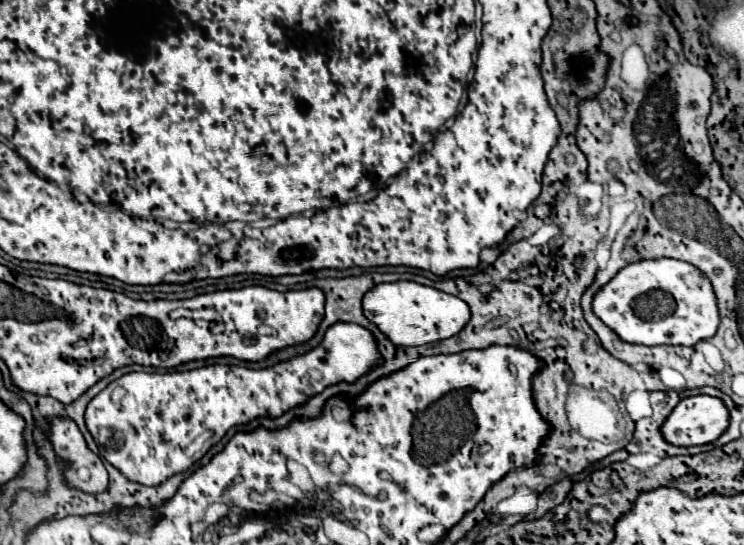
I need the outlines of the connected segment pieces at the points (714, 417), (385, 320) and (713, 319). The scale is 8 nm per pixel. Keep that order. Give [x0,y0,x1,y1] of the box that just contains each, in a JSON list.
[[660,396,728,446],[362,282,470,346],[592,258,720,346]]

